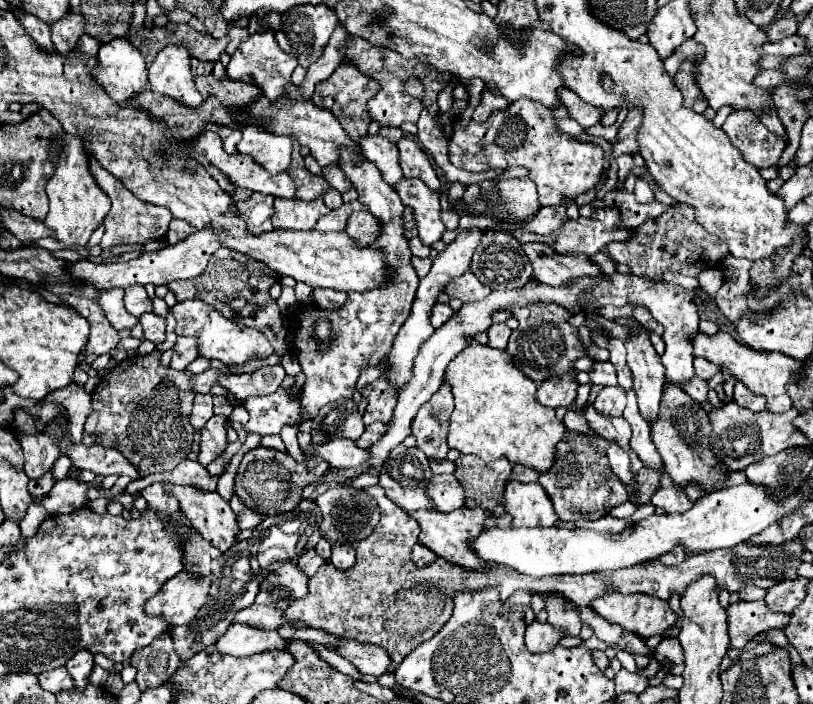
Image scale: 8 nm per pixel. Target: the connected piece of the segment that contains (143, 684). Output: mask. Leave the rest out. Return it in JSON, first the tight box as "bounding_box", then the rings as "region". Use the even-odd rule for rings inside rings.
{"bounding_box":[130,632,182,688],"region":[[[162,632],[152,644],[136,650],[130,658],[130,664],[138,670],[136,682],[142,688],[160,686],[176,672],[182,664],[180,656],[174,650],[174,640],[170,632]]]}

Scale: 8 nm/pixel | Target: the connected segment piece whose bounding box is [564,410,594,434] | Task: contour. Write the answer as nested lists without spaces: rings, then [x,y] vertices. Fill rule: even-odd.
[[[570,410],[570,412],[564,416],[564,424],[566,424],[566,428],[570,428],[570,430],[574,430],[574,432],[594,434],[594,432],[590,430],[590,426],[586,424],[586,420],[584,420],[578,412],[574,412],[574,410]]]

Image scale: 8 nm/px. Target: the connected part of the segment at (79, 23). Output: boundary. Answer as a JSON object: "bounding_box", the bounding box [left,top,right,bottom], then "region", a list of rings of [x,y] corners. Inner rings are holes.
{"bounding_box":[50,12,86,54],"region":[[[68,12],[64,20],[58,20],[56,24],[52,24],[50,30],[52,30],[52,42],[56,50],[62,54],[68,54],[76,46],[78,38],[84,34],[84,24],[86,24],[84,16],[72,14],[72,12]]]}

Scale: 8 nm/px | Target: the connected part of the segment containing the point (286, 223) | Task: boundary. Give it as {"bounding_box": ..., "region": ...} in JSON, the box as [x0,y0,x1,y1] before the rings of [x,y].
{"bounding_box":[272,198,330,230],"region":[[[276,198],[274,200],[274,216],[272,224],[274,228],[284,228],[284,230],[312,230],[318,218],[326,216],[330,208],[324,204],[322,198],[316,200],[284,200]]]}

